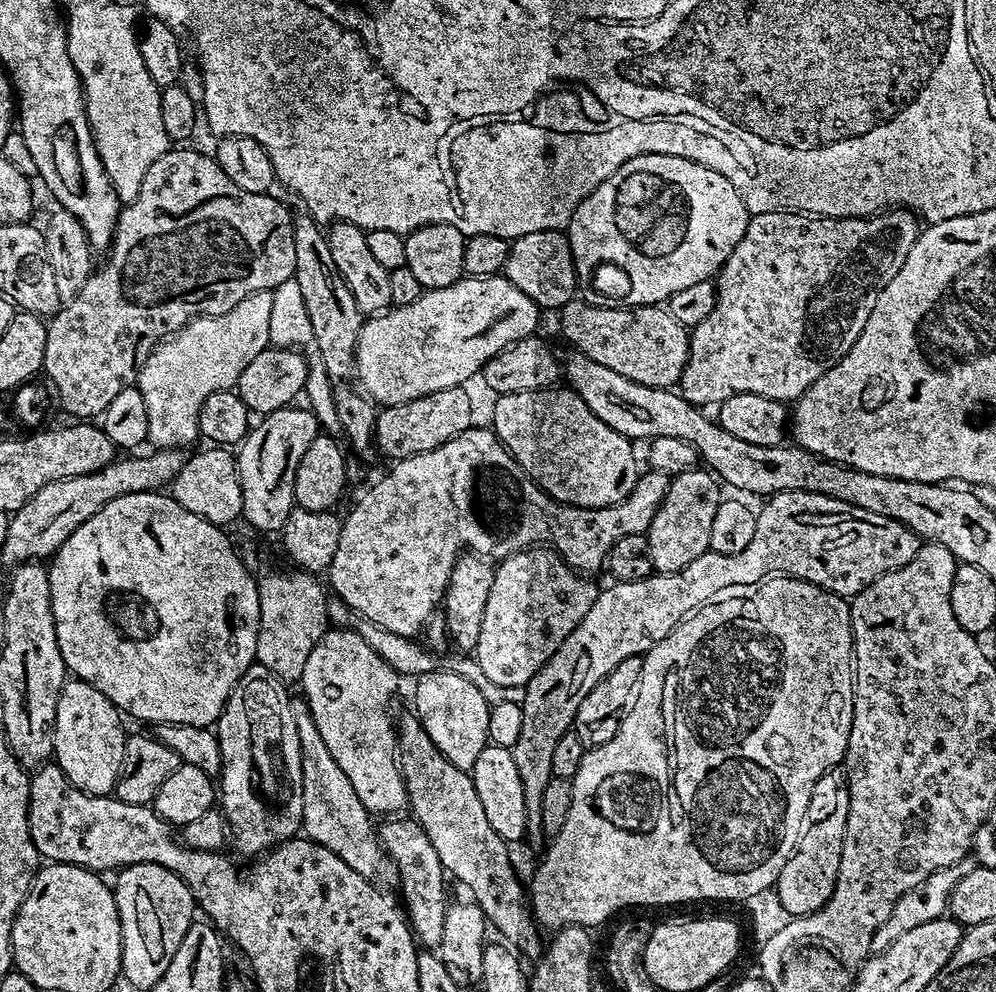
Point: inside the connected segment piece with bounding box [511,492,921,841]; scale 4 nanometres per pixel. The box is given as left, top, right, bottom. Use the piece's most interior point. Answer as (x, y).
(841, 548)

